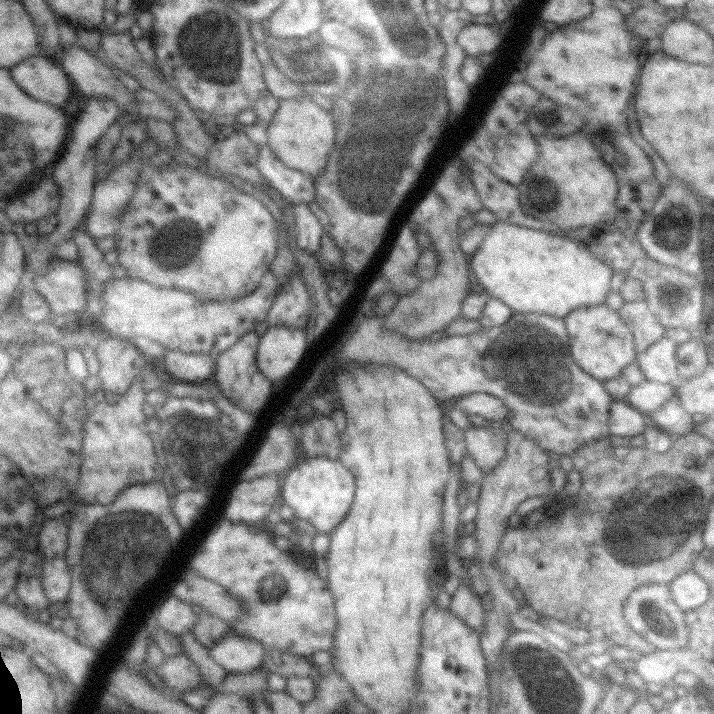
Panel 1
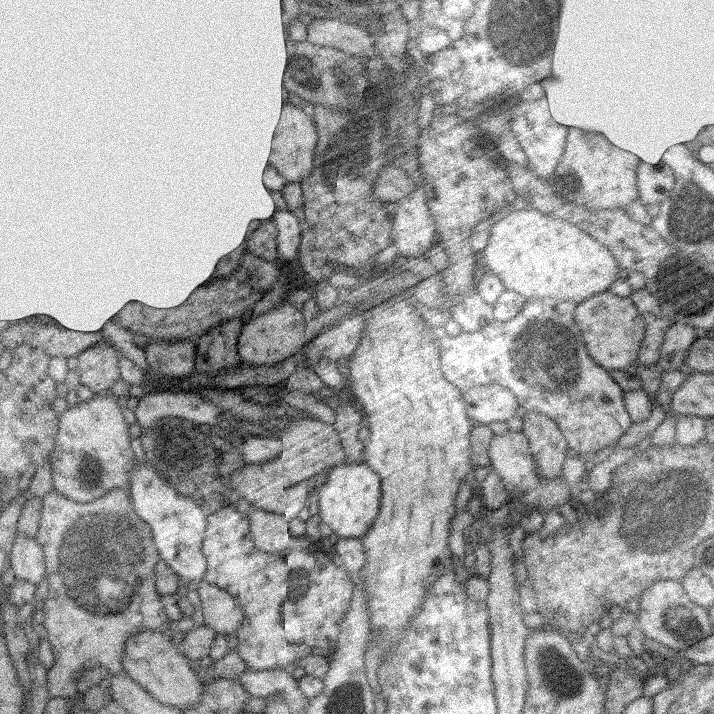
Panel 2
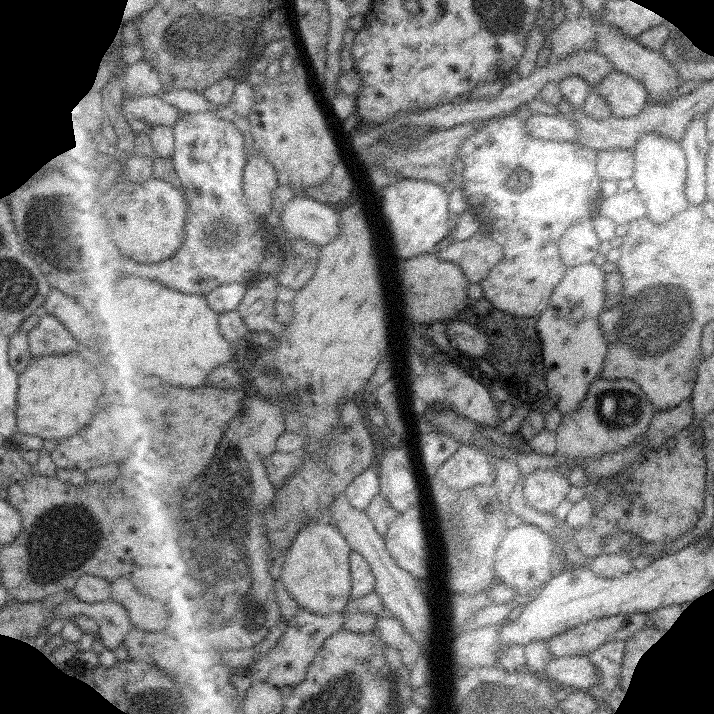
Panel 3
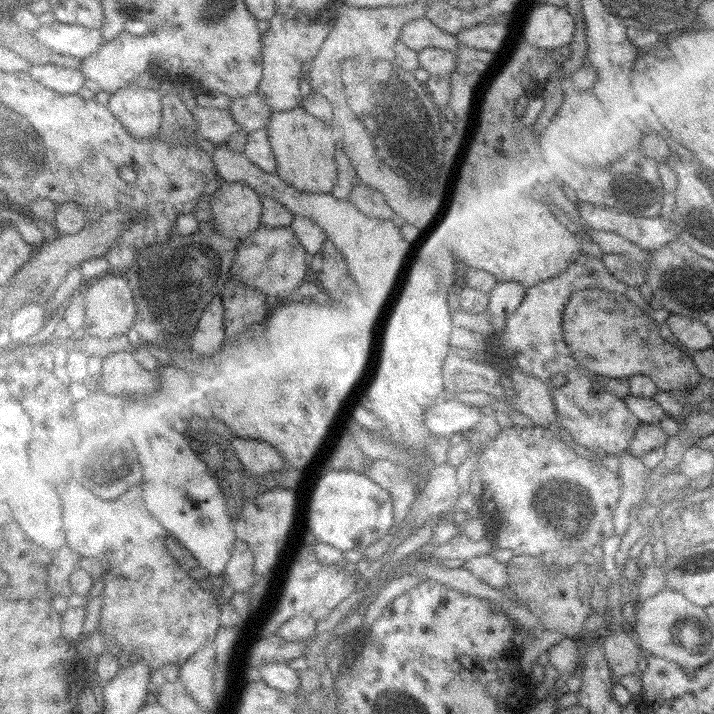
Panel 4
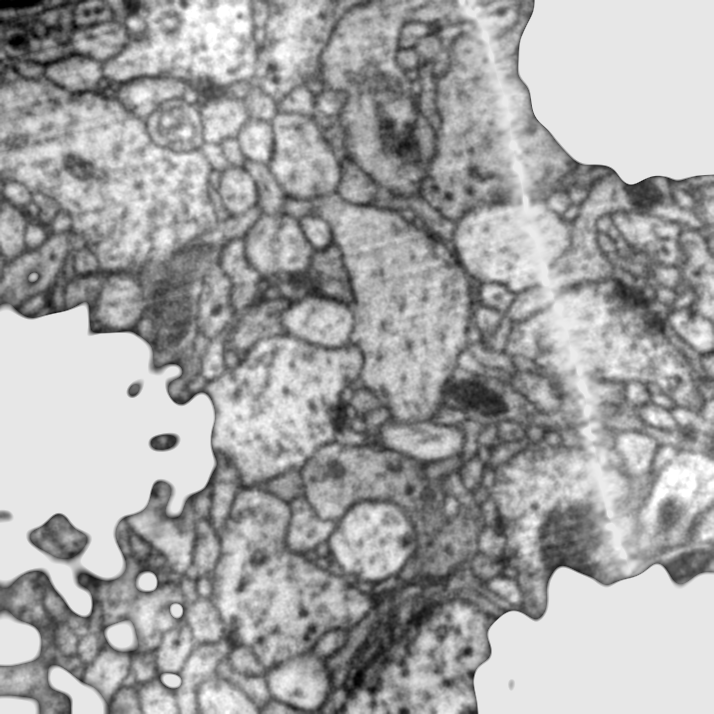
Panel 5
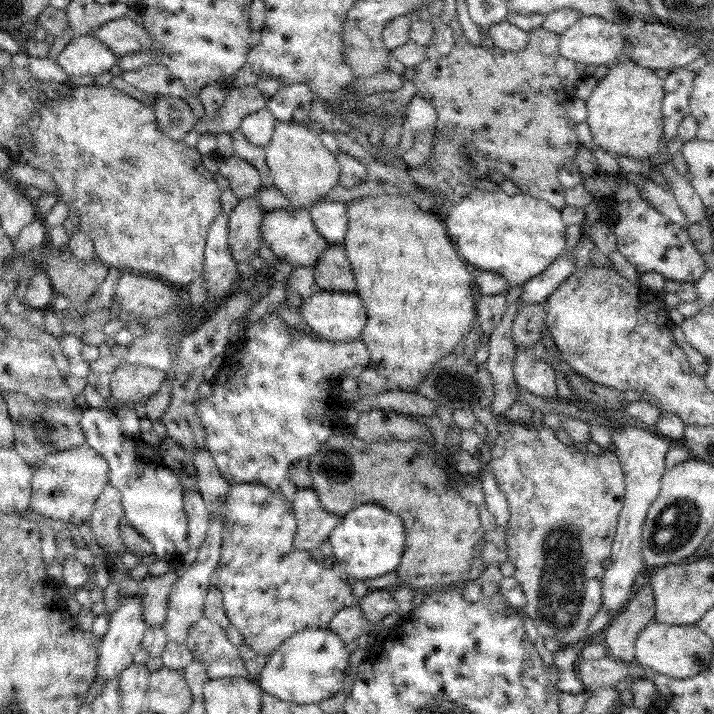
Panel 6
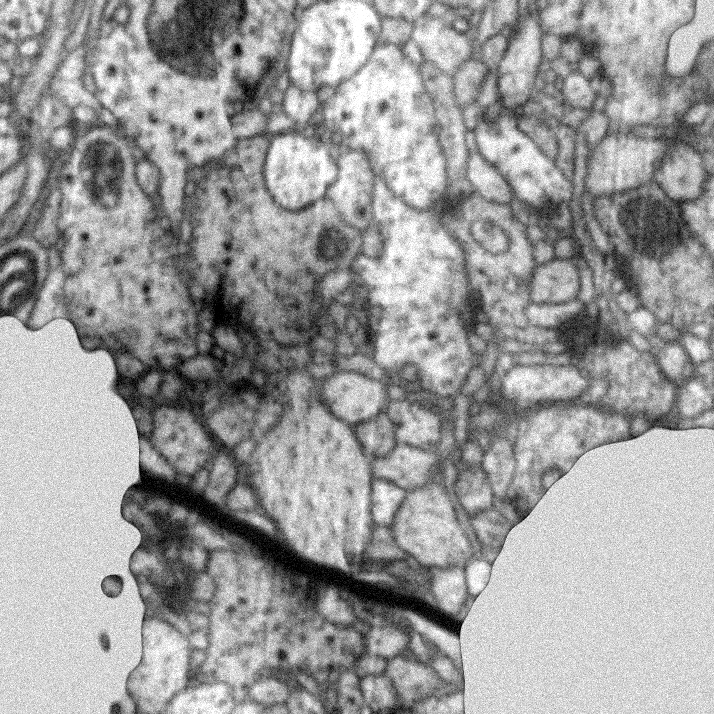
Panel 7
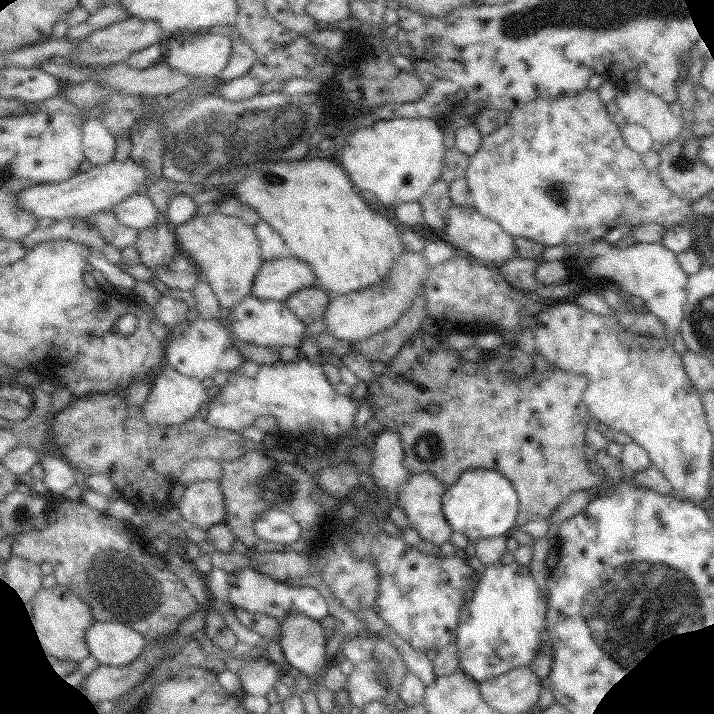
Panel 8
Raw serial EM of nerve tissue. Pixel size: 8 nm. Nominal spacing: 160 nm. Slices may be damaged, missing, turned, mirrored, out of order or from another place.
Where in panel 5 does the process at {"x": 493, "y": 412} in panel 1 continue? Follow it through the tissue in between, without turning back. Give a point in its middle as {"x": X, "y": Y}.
{"x": 428, "y": 442}

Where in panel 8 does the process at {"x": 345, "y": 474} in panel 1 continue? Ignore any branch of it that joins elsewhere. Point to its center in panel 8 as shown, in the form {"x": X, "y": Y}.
{"x": 482, "y": 503}

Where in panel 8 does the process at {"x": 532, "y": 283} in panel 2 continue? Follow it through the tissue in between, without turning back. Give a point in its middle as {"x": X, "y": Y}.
{"x": 400, "y": 161}

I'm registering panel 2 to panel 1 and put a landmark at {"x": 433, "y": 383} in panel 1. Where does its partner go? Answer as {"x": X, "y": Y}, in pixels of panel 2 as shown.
{"x": 454, "y": 383}

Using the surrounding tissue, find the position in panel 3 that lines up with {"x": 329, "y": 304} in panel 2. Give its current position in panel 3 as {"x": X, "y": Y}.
{"x": 385, "y": 390}

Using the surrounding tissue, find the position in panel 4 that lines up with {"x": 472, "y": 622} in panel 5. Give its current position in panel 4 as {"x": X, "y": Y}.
{"x": 456, "y": 602}

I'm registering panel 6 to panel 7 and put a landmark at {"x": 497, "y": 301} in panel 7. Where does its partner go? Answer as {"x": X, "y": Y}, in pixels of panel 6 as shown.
{"x": 199, "y": 382}

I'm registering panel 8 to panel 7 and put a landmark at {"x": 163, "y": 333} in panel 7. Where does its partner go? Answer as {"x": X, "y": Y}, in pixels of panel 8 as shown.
{"x": 552, "y": 334}

